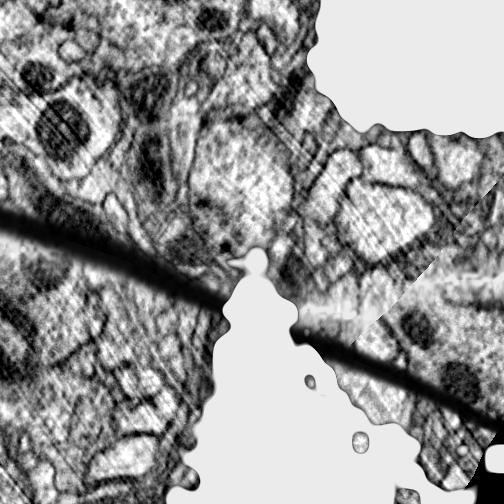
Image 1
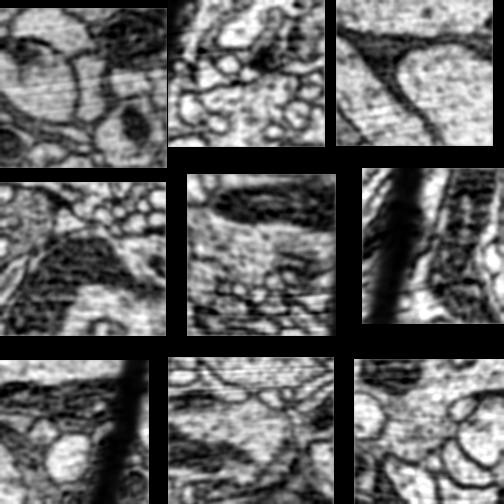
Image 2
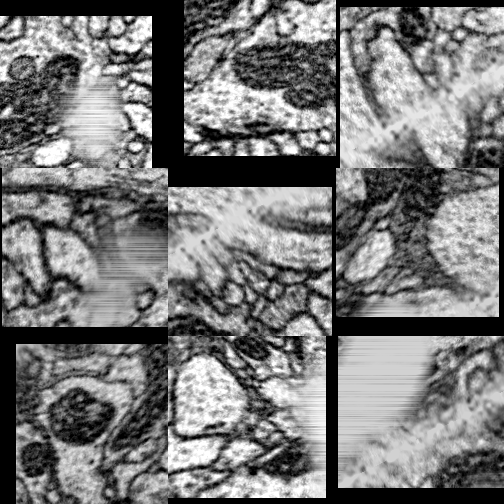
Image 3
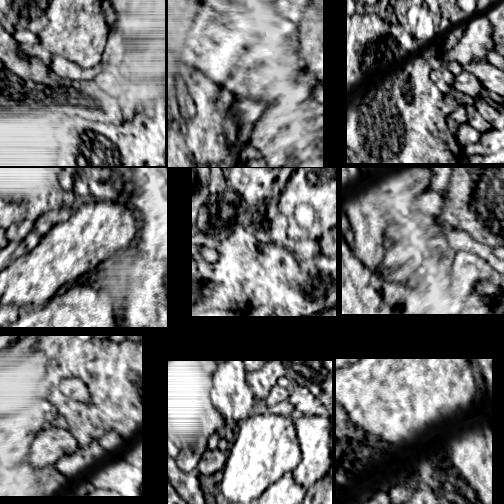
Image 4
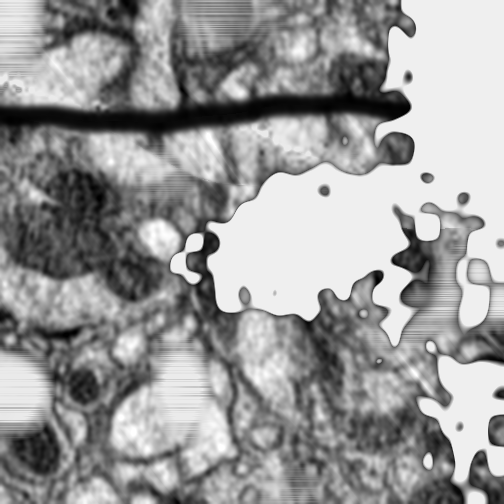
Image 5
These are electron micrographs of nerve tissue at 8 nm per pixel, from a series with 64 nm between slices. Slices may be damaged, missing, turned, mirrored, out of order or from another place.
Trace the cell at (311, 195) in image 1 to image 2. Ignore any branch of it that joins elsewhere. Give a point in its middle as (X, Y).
(49, 23)

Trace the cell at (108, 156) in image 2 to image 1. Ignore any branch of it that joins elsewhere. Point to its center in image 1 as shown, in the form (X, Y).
(455, 160)

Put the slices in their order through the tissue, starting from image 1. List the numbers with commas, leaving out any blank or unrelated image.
1, 4, 3, 5, 2

